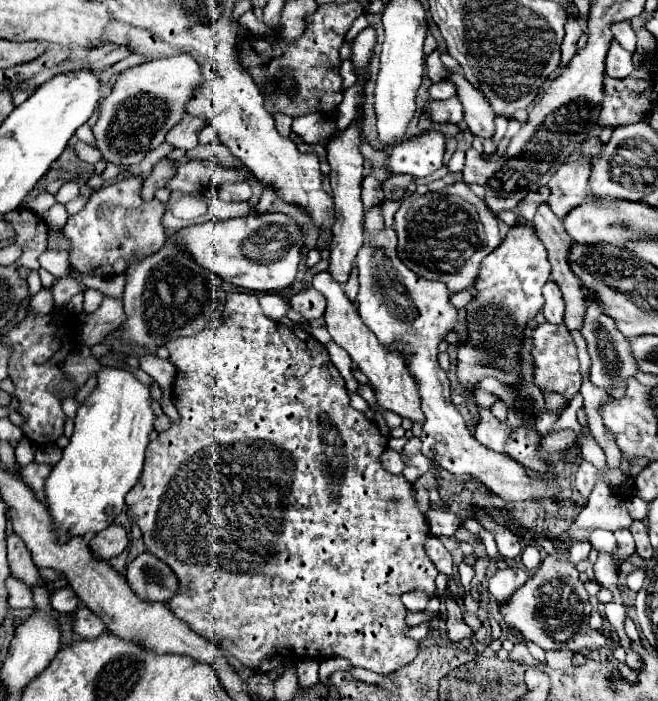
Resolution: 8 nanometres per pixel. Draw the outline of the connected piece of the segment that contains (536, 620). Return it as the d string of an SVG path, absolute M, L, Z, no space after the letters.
M564 542L556 544L556 554L548 554L538 570L506 600L506 604L500 604L500 614L504 616L504 622L518 632L524 640L538 644L542 650L594 650L604 646L604 636L588 626L588 614L584 614L584 606L588 604L588 594L584 584L578 578L576 566L568 560L568 546Z

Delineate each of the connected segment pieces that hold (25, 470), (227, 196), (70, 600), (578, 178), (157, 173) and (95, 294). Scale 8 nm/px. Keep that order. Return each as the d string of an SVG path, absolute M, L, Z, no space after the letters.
M32 462L32 464L28 464L28 466L22 466L22 470L20 470L22 482L28 484L34 494L42 496L42 502L44 502L44 480L48 478L50 470L52 470L50 466L38 464L38 462Z
M242 182L242 184L222 184L222 188L216 190L216 196L224 202L244 202L252 196L250 184Z
M60 588L60 590L54 590L52 592L52 596L50 596L50 606L52 606L52 610L54 612L64 612L64 614L68 614L68 612L72 612L76 606L78 606L78 598L76 598L76 594L74 594L74 590L72 588Z
M580 150L570 154L570 160L548 180L550 210L562 220L574 206L588 198L588 178L590 178L590 156Z
M164 158L164 160L160 160L158 164L154 164L150 176L148 176L148 178L144 180L144 184L142 184L140 196L142 196L144 200L152 200L152 198L154 198L154 192L156 192L158 188L164 188L164 186L168 184L168 180L174 176L174 172L176 172L176 162L174 162L174 160Z
M89 289L84 293L83 312L86 315L94 313L103 300L104 295L100 291Z

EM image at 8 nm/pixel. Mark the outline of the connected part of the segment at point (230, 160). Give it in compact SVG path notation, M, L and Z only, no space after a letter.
M198 144L194 150L186 152L186 156L188 156L188 158L204 158L204 160L210 160L210 162L222 166L222 168L224 168L224 166L226 166L226 168L238 168L238 166L242 166L242 164L230 154L230 150L228 150L224 144L210 144L210 146Z

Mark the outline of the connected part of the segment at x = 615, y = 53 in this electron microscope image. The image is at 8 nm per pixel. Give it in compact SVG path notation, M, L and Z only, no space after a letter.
M612 40L610 48L606 52L606 76L626 78L632 70L634 70L632 52L624 50L616 40Z

